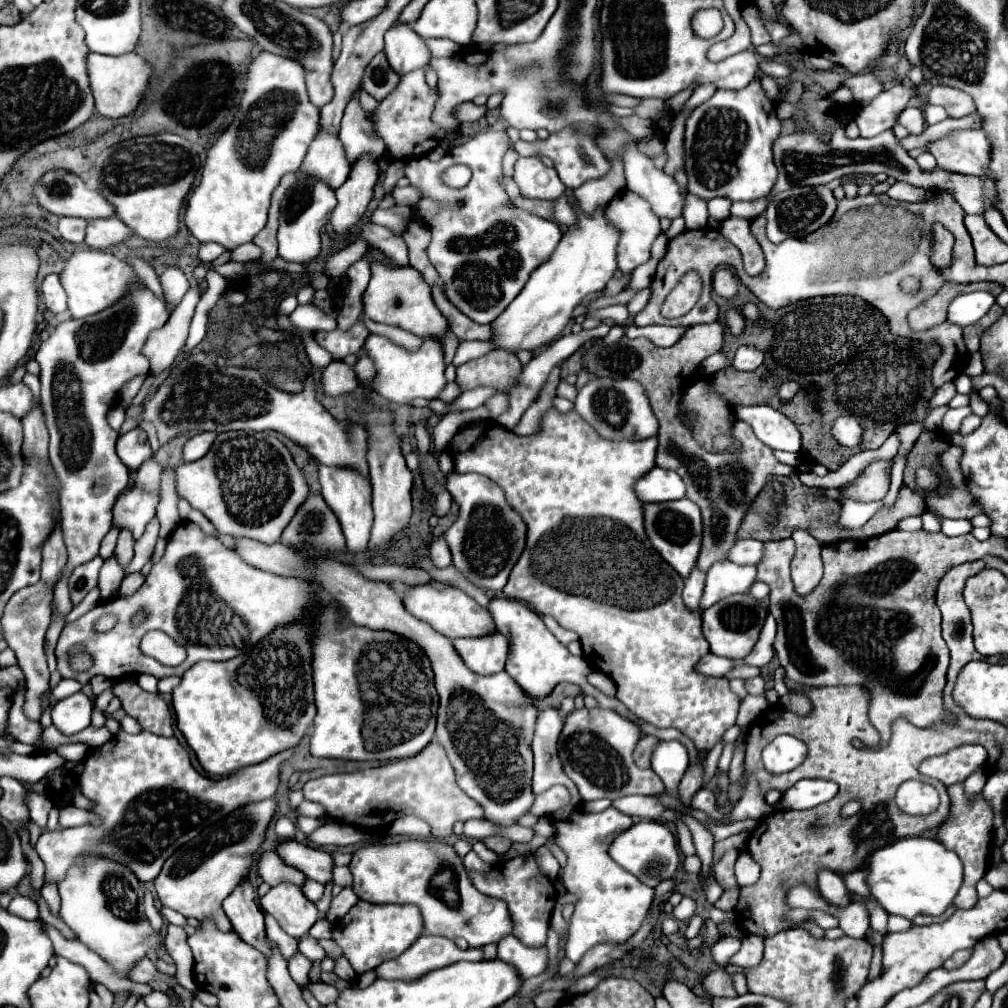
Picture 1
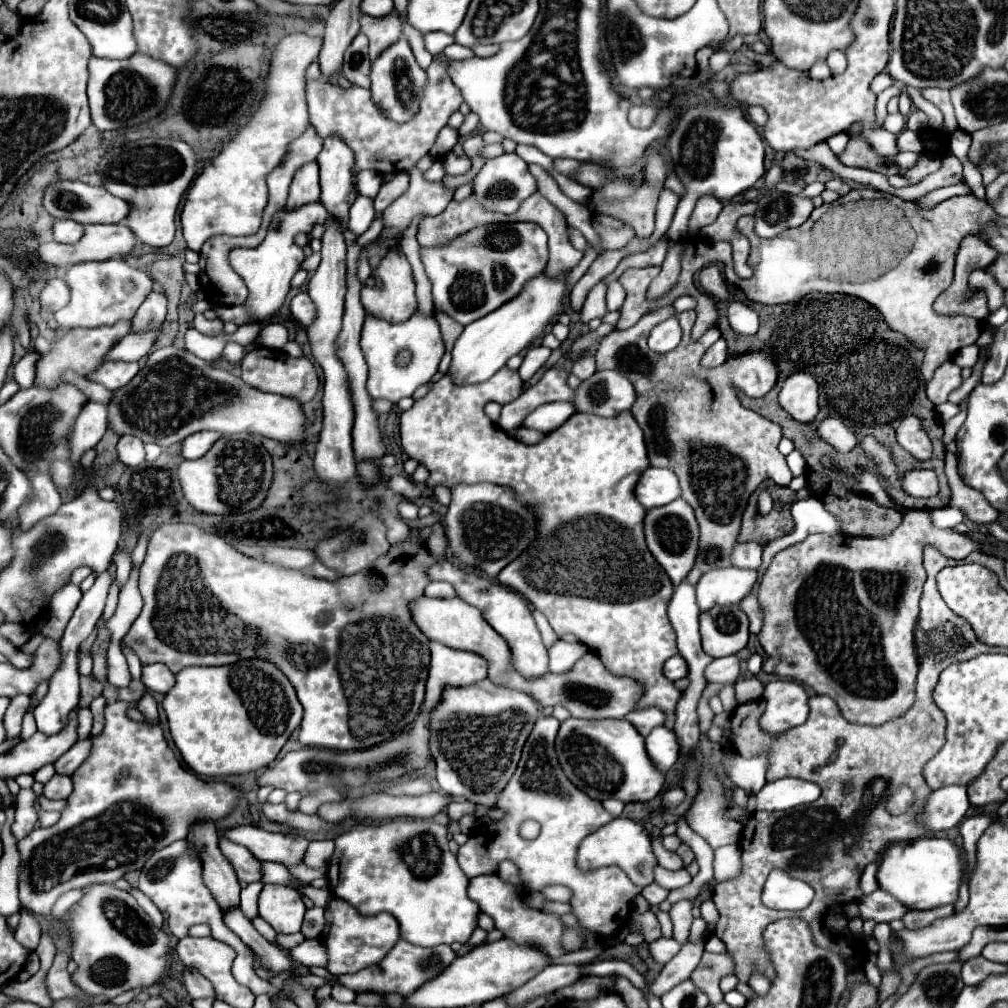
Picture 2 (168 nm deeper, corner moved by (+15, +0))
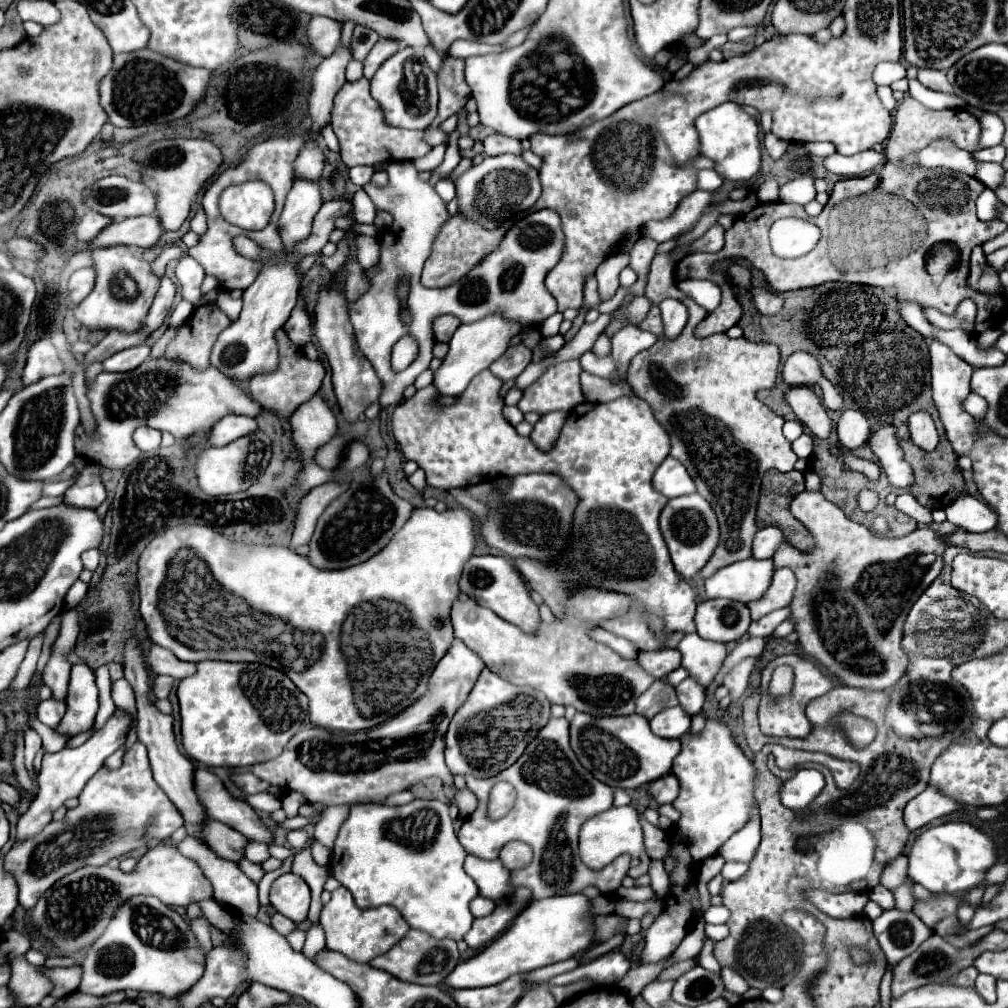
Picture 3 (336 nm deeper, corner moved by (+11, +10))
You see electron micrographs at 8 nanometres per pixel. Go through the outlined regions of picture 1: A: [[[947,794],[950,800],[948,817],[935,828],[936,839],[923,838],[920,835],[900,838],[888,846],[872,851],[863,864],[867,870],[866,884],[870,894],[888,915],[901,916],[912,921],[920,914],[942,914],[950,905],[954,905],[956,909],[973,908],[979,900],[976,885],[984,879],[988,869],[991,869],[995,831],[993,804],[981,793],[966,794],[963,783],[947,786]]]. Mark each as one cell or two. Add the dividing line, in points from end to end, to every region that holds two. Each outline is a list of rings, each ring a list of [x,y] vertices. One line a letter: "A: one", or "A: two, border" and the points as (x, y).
A: two, border (934, 839), (948, 849), (951, 849), (961, 861), (962, 879), (953, 897), (953, 904)

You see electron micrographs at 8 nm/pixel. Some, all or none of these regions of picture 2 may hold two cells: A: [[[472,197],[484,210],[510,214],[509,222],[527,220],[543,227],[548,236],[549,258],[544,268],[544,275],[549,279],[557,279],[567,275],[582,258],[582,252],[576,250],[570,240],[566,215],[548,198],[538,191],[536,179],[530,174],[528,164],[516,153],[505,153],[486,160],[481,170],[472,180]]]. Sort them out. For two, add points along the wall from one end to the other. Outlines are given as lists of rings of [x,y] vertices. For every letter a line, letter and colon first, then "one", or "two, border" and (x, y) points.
A: two, border (537, 191), (535, 190), (514, 213), (510, 214)

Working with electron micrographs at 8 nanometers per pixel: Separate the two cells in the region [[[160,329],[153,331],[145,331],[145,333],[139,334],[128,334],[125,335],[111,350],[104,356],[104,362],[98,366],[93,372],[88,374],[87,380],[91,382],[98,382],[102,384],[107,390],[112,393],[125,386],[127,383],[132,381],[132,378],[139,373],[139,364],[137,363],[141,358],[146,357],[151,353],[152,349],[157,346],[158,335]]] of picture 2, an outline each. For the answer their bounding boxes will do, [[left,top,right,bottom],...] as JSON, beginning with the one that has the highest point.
[[104,329,160,362],[87,361,139,393]]

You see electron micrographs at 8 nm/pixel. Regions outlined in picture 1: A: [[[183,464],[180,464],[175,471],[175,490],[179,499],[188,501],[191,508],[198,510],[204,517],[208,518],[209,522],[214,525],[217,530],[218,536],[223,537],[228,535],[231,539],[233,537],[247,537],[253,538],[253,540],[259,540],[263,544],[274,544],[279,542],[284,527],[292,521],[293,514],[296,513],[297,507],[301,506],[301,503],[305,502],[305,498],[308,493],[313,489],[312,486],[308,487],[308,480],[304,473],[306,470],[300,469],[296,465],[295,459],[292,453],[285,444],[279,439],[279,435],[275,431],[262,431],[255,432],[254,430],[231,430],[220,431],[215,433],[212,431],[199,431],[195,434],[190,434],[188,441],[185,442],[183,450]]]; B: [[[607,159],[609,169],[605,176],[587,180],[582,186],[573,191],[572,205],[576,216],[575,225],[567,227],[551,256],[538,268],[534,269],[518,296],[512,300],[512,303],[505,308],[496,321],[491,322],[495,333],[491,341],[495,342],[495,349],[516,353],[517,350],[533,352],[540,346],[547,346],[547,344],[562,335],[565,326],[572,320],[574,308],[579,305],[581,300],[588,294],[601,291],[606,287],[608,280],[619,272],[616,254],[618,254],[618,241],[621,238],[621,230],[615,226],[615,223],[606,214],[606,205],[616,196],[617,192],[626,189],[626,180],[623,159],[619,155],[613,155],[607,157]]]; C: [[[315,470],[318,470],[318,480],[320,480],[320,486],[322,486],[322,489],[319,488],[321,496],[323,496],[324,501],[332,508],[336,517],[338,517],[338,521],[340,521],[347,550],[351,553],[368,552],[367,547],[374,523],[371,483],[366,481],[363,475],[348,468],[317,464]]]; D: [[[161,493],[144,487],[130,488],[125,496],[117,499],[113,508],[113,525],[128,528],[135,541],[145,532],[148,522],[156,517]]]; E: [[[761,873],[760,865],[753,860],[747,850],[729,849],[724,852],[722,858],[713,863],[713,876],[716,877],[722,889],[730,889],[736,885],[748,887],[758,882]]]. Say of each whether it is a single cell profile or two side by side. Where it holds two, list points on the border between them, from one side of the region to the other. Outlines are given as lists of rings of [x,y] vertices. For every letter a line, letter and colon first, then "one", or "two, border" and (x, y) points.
A: two, border (217, 433), (204, 455), (194, 461), (183, 463)
B: two, border (574, 197), (587, 212), (591, 212), (598, 205), (605, 205)
C: one
D: one
E: two, border (740, 851), (734, 862), (734, 876), (737, 884)

